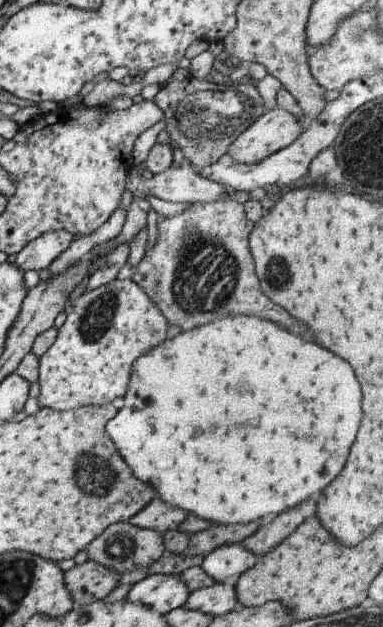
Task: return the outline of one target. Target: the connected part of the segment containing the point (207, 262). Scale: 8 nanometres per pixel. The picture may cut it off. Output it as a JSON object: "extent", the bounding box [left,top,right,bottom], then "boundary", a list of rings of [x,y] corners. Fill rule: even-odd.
{"extent":[131,193,306,336],"boundary":[[[233,193],[231,196],[218,198],[218,202],[188,203],[186,210],[174,216],[159,217],[156,242],[150,250],[145,251],[133,271],[131,280],[144,290],[146,298],[150,298],[154,308],[160,310],[167,327],[173,325],[180,330],[190,330],[230,314],[260,314],[258,318],[272,320],[288,332],[306,336],[302,334],[302,326],[298,326],[298,322],[294,322],[294,318],[290,318],[286,310],[270,302],[270,298],[266,298],[258,286],[258,280],[254,276],[254,264],[248,252],[248,236],[253,226],[250,220],[246,220],[243,204],[234,200]]]}

